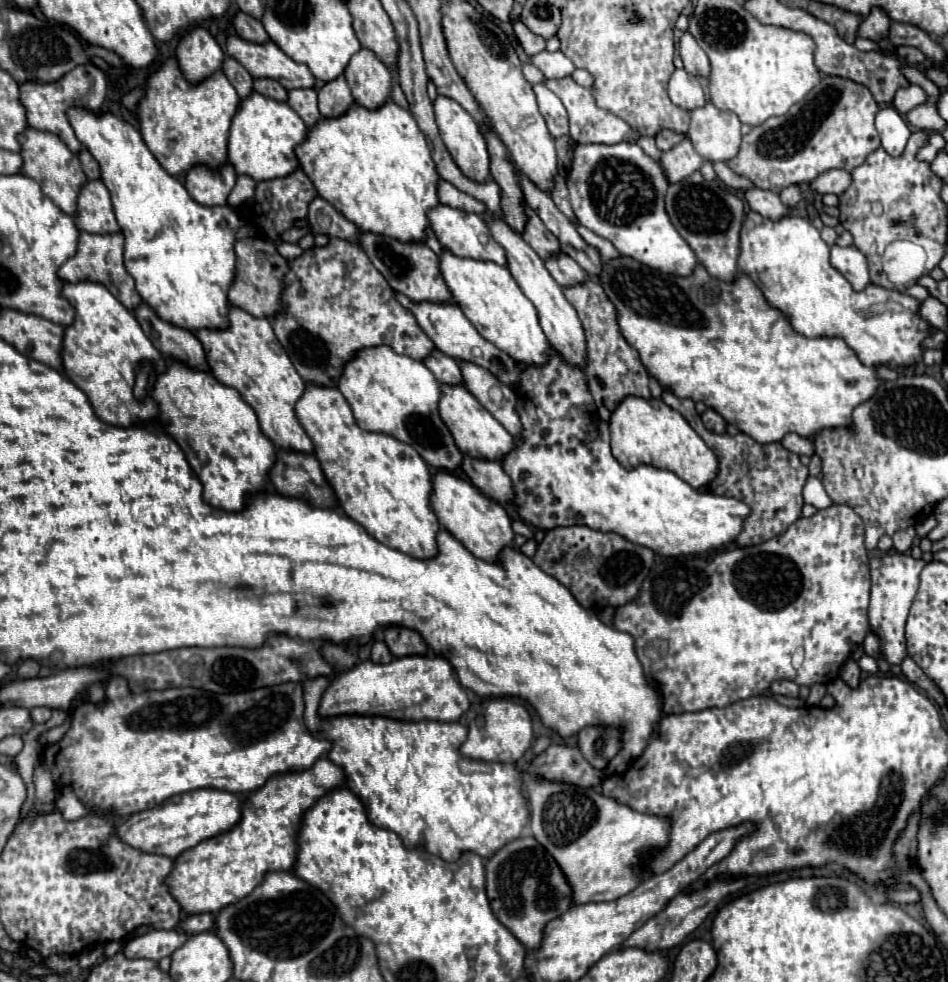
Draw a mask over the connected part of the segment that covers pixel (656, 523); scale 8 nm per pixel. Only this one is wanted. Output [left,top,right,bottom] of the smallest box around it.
[503,352,751,556]

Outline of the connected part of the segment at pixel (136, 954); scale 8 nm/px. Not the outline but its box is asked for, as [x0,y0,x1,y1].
[125,930,189,960]

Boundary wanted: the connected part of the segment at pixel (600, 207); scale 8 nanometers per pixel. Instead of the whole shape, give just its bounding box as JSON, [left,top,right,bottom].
[567,142,699,276]

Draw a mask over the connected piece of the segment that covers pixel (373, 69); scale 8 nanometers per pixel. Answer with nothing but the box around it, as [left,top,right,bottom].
[345,50,393,110]

